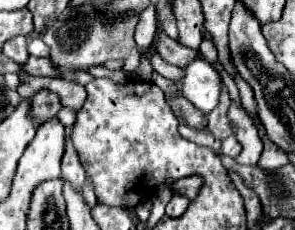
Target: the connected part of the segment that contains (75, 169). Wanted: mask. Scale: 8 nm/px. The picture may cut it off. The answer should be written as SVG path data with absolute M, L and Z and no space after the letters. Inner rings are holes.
M66 128L66 150L64 150L64 156L62 156L62 176L68 178L74 184L74 188L82 188L84 168L78 160L78 152L72 146L70 134L72 134L72 128Z

